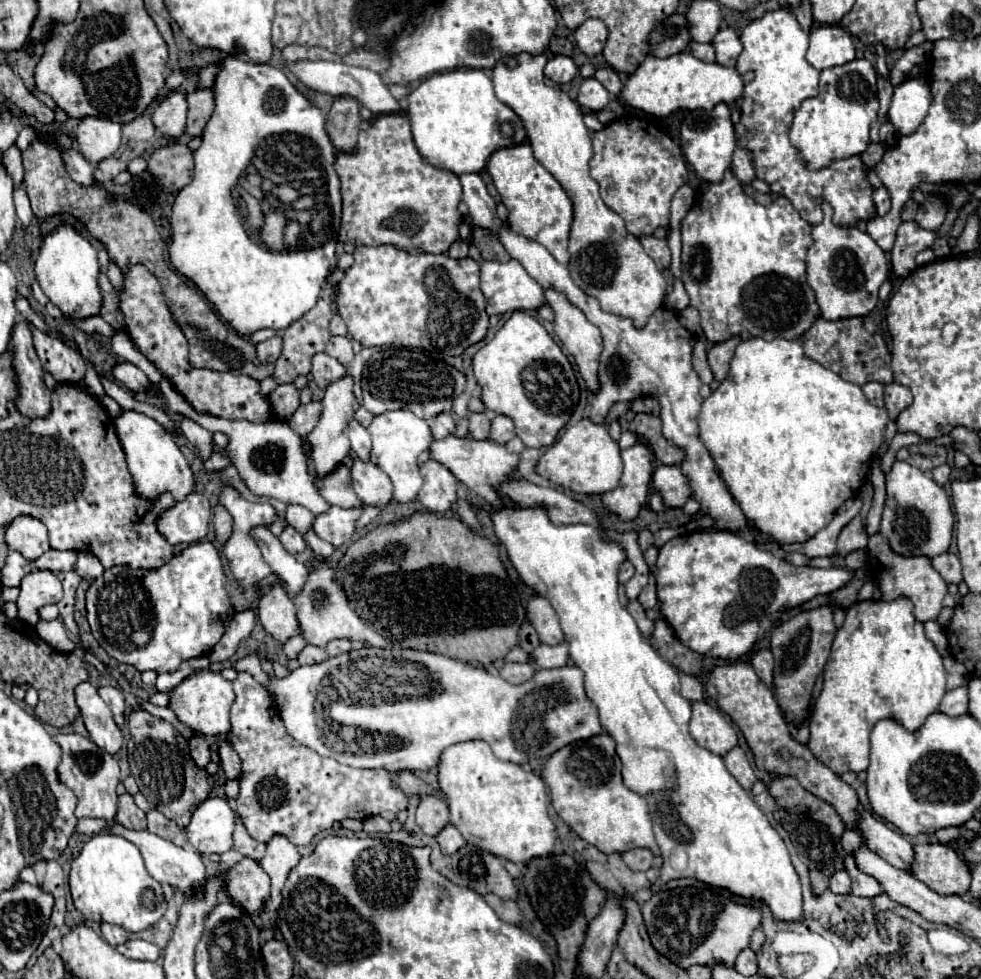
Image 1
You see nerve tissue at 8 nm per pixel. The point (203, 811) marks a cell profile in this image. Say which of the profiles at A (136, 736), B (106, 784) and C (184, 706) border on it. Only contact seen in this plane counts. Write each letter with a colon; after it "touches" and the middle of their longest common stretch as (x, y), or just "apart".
A: touches (193, 811)
B: apart
C: apart

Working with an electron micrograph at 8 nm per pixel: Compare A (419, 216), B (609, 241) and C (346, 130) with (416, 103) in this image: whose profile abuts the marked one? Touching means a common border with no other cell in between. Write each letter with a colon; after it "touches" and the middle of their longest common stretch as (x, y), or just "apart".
A: touches (419, 151)
B: touches (508, 106)
C: apart

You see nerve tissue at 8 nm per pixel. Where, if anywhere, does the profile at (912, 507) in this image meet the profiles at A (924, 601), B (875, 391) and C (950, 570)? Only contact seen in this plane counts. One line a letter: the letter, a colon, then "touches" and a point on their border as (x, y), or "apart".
A: touches (898, 552)
B: apart
C: touches (939, 554)

